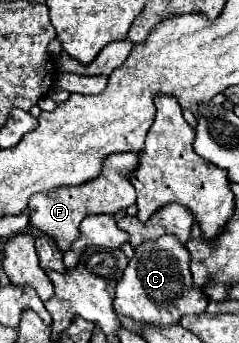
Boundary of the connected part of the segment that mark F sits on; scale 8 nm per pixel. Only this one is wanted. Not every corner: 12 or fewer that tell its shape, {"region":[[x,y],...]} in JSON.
{"region":[[136,152],[112,154],[84,186],[34,194],[30,226],[66,252],[90,214],[136,202]]}

